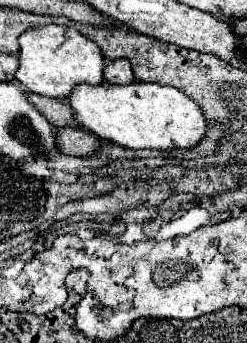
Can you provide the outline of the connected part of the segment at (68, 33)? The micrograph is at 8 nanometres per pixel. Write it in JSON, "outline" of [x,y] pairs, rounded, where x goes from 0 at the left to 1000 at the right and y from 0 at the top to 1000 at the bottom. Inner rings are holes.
{"outline":[[[194,70],[81,105],[81,198],[65,210],[65,233],[105,257],[105,268],[267,292],[308,245],[413,245],[413,198],[421,163],[405,140],[389,140],[389,128],[332,105],[308,82]]]}

